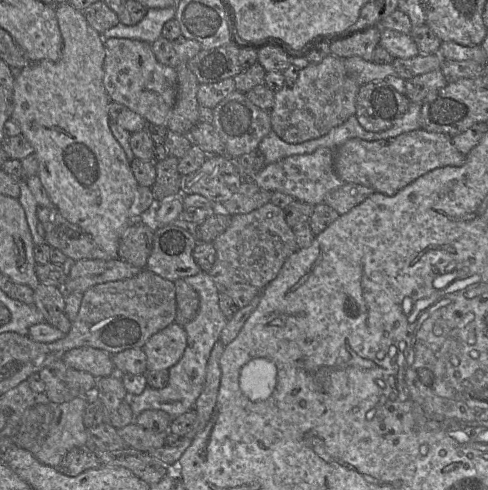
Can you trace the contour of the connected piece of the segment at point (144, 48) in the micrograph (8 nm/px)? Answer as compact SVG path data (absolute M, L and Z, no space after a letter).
M134 39L104 40L103 85L111 102L120 103L143 117L148 124L164 125L172 111L177 95L177 72L161 64L151 44Z

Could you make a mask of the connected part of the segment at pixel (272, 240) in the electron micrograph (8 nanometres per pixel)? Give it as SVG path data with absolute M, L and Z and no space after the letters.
M271 201L247 214L232 215L228 228L212 243L216 249L216 260L208 274L221 289L242 283L261 291L277 276L286 260L299 249L294 231L286 222L285 211Z

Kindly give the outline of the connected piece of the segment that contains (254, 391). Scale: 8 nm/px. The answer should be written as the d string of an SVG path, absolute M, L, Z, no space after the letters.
M255 358L241 369L239 386L244 396L250 401L267 400L277 383L277 368L266 358Z

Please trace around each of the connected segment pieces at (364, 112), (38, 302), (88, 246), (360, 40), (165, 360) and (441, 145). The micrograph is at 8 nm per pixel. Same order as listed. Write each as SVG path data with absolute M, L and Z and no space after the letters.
M385 80L372 81L360 87L356 112L360 125L370 132L389 129L408 110L410 100Z
M40 283L34 290L34 306L43 315L44 322L57 328L64 334L68 334L72 322L65 313L65 293L62 288Z
M39 207L37 219L44 227L46 243L61 251L70 261L95 258L97 246L93 238L77 225L67 221L55 207Z
M381 29L370 30L366 33L355 35L351 38L330 44L331 55L345 59L359 56L367 61L372 61L373 51L379 45Z
M175 322L153 334L142 348L147 357L147 372L169 370L182 358L186 346L184 327Z
M420 128L388 139L349 139L335 149L334 170L345 183L364 185L393 196L426 173L445 166L462 166L465 160L466 156L453 145L452 137Z

